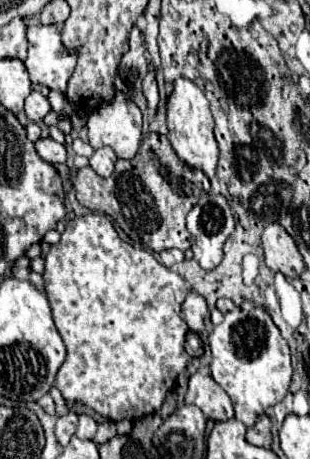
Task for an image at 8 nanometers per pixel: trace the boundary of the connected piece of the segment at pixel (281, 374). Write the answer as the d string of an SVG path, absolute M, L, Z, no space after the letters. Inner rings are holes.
M241 309L225 313L223 323L209 335L209 347L213 357L211 377L231 397L235 417L243 421L245 427L253 427L267 407L283 401L293 373L289 345L263 309L255 309L247 315Z

